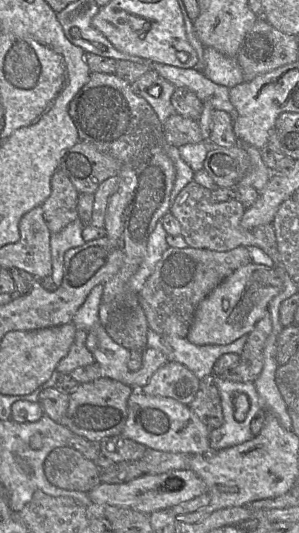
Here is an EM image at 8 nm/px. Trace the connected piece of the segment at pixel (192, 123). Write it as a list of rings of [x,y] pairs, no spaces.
[[[177,113],[171,115],[163,127],[164,144],[167,146],[179,148],[186,144],[197,144],[203,141],[198,121]]]

